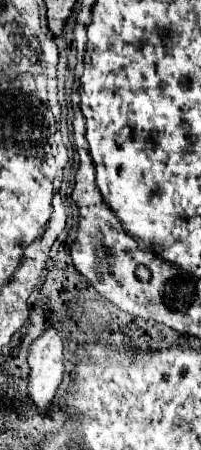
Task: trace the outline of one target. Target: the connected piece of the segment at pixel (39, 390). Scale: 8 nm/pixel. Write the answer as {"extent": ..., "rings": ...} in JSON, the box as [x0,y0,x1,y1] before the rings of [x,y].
{"extent":[28,329,64,415],"rings":[[[46,329],[28,353],[28,395],[42,415],[48,415],[48,407],[56,395],[64,377],[62,341],[54,329]]]}

